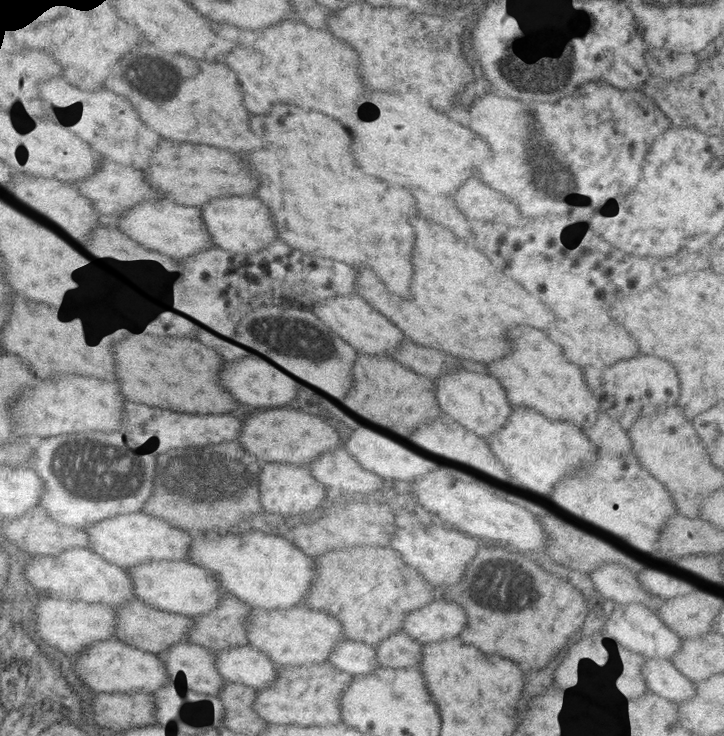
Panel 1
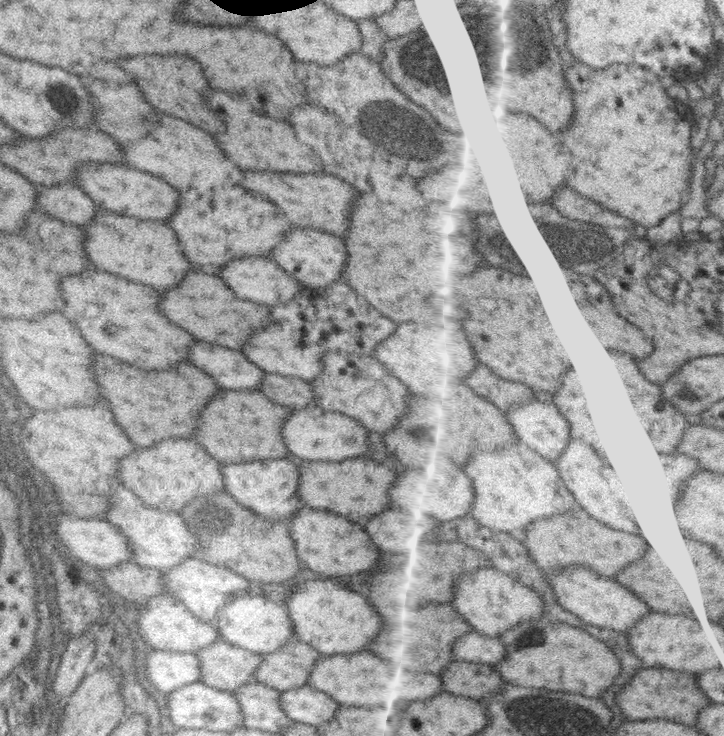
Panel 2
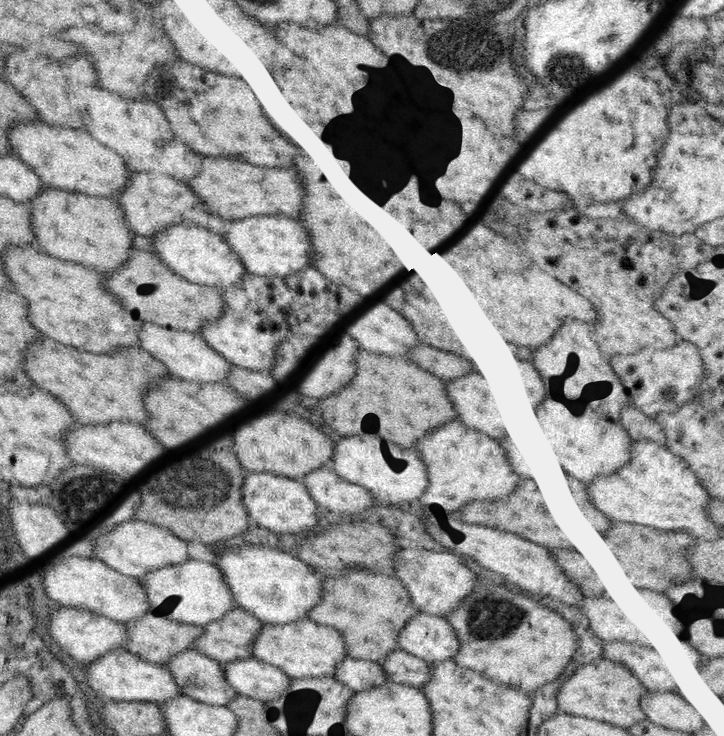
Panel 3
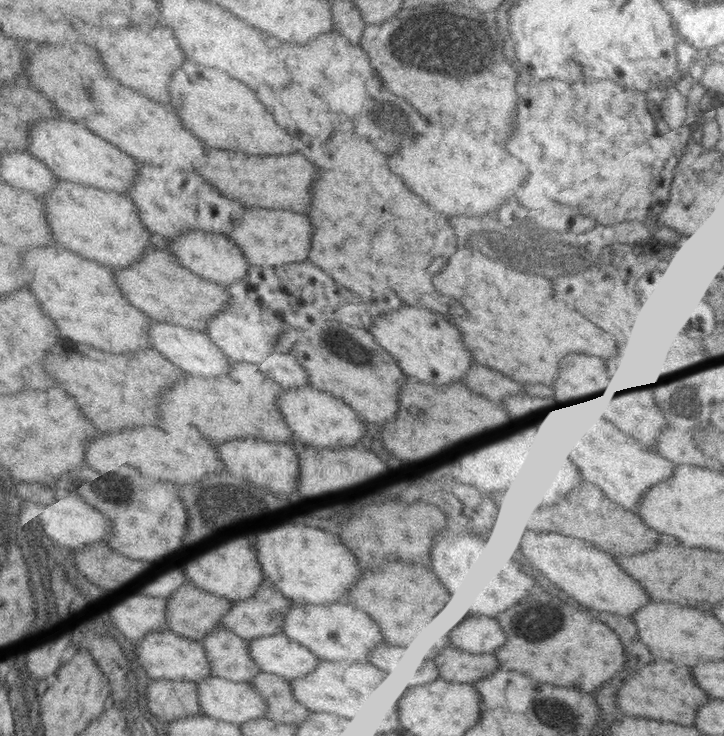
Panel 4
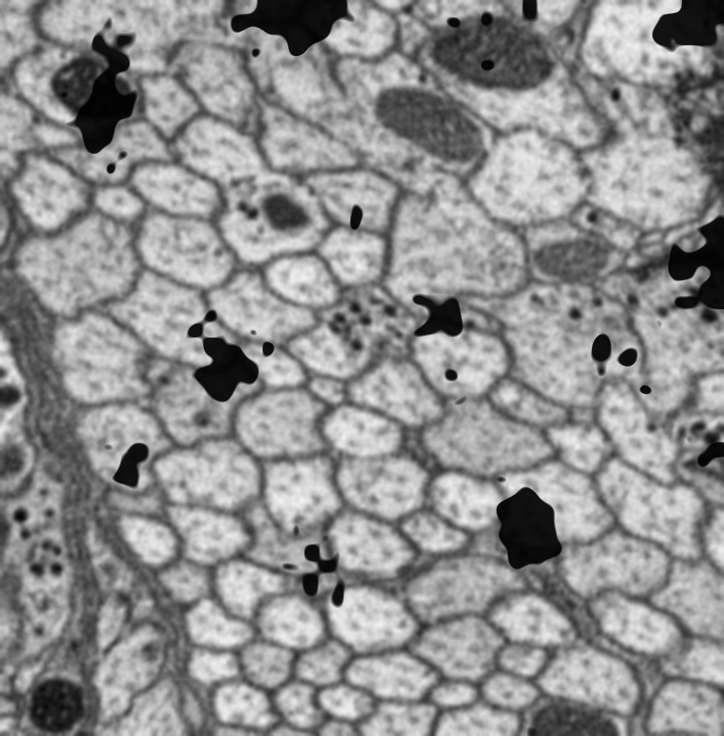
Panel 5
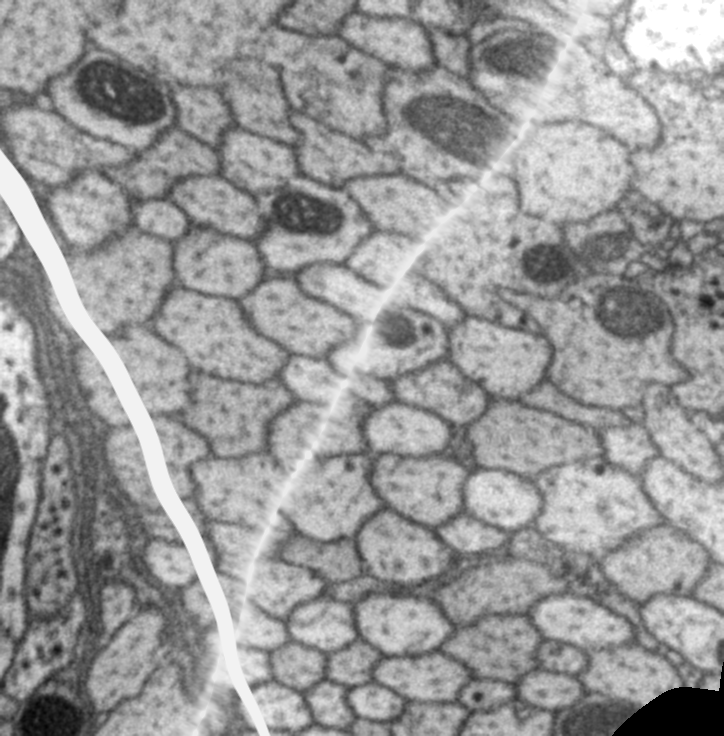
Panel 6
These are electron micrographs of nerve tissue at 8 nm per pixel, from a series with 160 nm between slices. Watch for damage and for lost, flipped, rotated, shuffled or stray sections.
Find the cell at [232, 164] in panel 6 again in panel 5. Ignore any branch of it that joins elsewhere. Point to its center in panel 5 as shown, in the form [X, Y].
[213, 148]

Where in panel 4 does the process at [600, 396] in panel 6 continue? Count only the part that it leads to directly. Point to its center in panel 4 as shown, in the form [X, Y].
[517, 323]

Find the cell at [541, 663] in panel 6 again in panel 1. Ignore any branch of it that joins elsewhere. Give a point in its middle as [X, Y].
[436, 621]

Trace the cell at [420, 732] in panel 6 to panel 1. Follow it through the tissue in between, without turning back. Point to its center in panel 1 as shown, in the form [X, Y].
[311, 695]

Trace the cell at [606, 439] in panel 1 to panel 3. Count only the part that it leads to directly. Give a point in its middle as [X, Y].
[640, 428]

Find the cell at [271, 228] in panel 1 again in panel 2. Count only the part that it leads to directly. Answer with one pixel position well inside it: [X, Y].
[318, 259]

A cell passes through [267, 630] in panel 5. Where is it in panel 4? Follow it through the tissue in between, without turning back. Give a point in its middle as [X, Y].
[227, 565]

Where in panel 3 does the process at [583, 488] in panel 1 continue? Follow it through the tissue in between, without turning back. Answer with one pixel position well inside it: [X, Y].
[656, 489]

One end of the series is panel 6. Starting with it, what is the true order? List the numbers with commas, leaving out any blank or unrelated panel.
6, 5, 2, 4, 3, 1

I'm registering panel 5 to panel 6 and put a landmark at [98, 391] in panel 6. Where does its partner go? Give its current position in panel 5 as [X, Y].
[109, 381]

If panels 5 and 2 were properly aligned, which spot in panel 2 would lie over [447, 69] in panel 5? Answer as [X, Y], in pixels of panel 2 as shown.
[430, 83]

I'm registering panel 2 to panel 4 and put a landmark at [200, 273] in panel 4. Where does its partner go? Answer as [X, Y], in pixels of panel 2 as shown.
[212, 283]

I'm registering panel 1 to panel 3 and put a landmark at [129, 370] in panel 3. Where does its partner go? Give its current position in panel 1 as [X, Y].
[134, 341]

